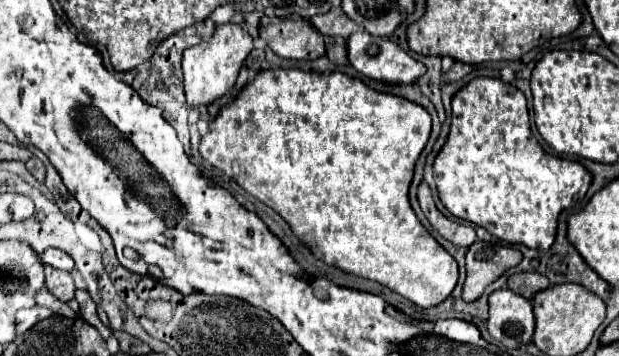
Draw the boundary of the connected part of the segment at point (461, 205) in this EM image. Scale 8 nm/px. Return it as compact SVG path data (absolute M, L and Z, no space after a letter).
M475 77L467 87L453 95L451 107L451 131L433 163L441 203L455 217L485 227L501 241L547 251L555 239L559 213L585 197L591 185L589 171L577 161L555 157L541 149L529 127L525 95L511 83L503 83L493 77Z

